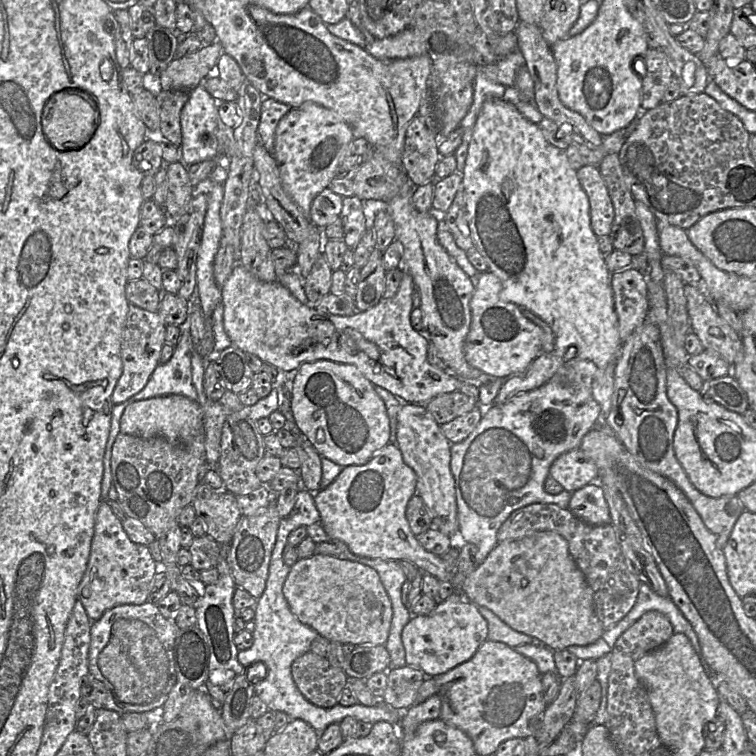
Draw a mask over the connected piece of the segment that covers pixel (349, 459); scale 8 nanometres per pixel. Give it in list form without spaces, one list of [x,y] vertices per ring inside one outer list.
[[[318,360],[315,362],[303,363],[296,372],[284,372],[286,375],[291,375],[290,378],[290,401],[291,411],[295,423],[303,434],[308,438],[321,457],[327,458],[332,462],[341,465],[342,467],[350,465],[366,464],[374,455],[374,453],[388,443],[390,443],[390,420],[387,414],[387,409],[384,401],[374,389],[374,385],[368,380],[362,372],[352,364],[336,363],[330,360]]]

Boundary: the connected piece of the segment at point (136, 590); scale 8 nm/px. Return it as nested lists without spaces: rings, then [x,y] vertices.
[[[101,501],[95,514],[94,534],[86,570],[78,585],[81,601],[91,621],[122,604],[143,604],[149,599],[152,582],[160,568],[146,545],[132,542],[108,501]]]

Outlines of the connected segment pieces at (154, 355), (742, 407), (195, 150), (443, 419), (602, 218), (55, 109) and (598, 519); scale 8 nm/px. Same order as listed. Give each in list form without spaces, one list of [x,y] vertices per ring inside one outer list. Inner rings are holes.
[[[129,303],[120,349],[123,371],[111,396],[114,405],[127,401],[145,387],[160,363],[161,350],[165,344],[165,332],[166,325],[158,312],[149,312]]]
[[[731,374],[703,381],[699,393],[704,400],[713,401],[738,414],[748,409],[747,397]]]
[[[199,84],[190,91],[181,111],[180,162],[190,166],[221,156],[217,140],[219,120],[218,101]]]
[[[460,391],[441,394],[425,404],[433,419],[445,424],[478,407],[478,402]]]
[[[584,165],[577,178],[589,200],[591,228],[597,237],[609,236],[614,220],[614,207],[599,169]]]
[[[77,89],[62,90],[54,94],[44,106],[41,125],[47,141],[56,150],[75,150],[89,140],[96,126],[96,111],[84,92]]]
[[[599,480],[572,492],[568,509],[591,525],[606,525],[611,522],[609,507]]]

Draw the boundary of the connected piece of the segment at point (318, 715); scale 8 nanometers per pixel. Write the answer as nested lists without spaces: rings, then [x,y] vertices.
[[[300,490],[291,513],[282,518],[279,524],[277,540],[273,549],[269,565],[269,573],[265,590],[255,604],[255,629],[252,633],[253,644],[249,649],[238,652],[239,663],[248,669],[255,662],[264,663],[267,667],[267,675],[263,680],[254,682],[255,695],[266,704],[269,711],[281,711],[292,720],[301,719],[308,723],[320,735],[333,723],[338,723],[345,717],[353,717],[358,721],[375,724],[379,721],[389,722],[399,728],[399,723],[404,711],[397,711],[383,701],[376,706],[367,707],[356,704],[345,707],[336,704],[331,708],[322,708],[310,703],[297,688],[291,673],[291,665],[295,659],[310,651],[311,643],[319,634],[312,628],[302,624],[291,612],[283,594],[283,585],[289,574],[290,568],[284,563],[283,551],[288,543],[290,533],[300,526],[309,526],[320,523],[320,513],[314,502],[314,494],[308,490]]]

